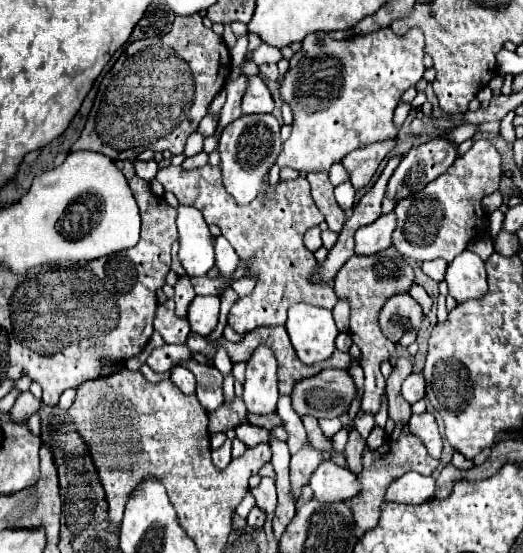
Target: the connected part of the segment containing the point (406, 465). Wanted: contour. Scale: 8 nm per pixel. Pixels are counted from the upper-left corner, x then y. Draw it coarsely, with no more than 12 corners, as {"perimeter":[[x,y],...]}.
{"perimeter":[[415,434],[365,448],[355,524],[369,532],[389,484],[405,472],[431,476],[431,458]]}

